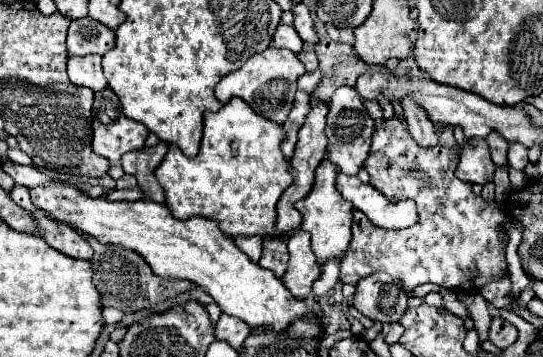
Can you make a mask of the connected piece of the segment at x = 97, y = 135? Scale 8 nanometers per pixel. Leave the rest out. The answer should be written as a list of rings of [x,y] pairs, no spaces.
[[[106,88],[102,92],[96,92],[94,94],[94,106],[92,106],[92,150],[98,154],[98,156],[104,156],[108,162],[110,162],[110,168],[108,168],[108,174],[110,178],[118,180],[124,170],[120,166],[120,158],[122,154],[126,152],[132,152],[132,150],[140,150],[144,148],[144,142],[146,142],[146,136],[148,136],[148,128],[144,128],[144,124],[136,122],[136,120],[130,120],[122,114],[120,110],[120,100],[116,98],[116,94]]]

